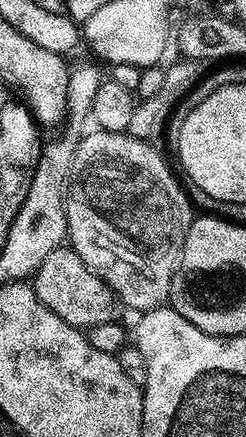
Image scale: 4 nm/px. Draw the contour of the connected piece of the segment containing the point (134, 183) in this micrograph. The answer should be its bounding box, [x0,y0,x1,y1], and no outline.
[64,130,194,314]

